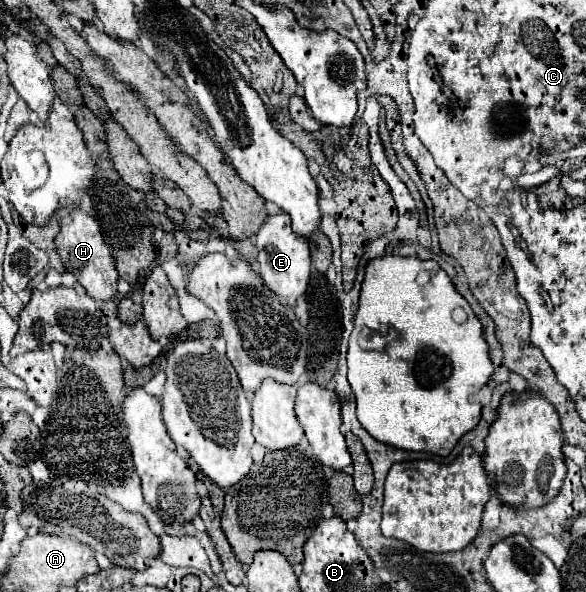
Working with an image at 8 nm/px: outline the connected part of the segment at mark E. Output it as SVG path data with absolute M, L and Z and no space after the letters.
M274 213L266 215L260 231L256 233L256 247L258 247L258 267L264 283L274 291L274 295L286 299L294 307L296 299L304 295L308 289L308 279L310 279L308 239L294 235L288 213Z

